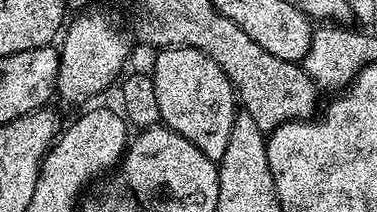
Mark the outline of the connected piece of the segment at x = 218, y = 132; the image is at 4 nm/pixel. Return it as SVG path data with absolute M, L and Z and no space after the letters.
M162 49L156 54L153 61L151 76L155 83L155 96L159 103L159 115L161 124L166 129L183 135L183 139L191 139L207 159L220 163L223 159L223 151L227 151L227 139L231 139L231 127L235 123L239 112L237 94L233 91L233 84L227 79L223 67L215 63L203 51L198 49Z

